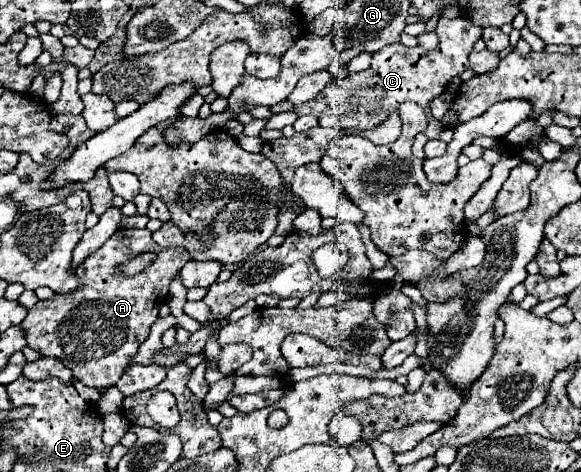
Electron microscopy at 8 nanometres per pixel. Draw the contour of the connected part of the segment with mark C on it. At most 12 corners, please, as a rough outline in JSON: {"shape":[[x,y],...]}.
{"shape":[[441,17],[439,45],[387,45],[293,113],[367,131],[403,101],[429,101],[469,69],[481,27]]}

